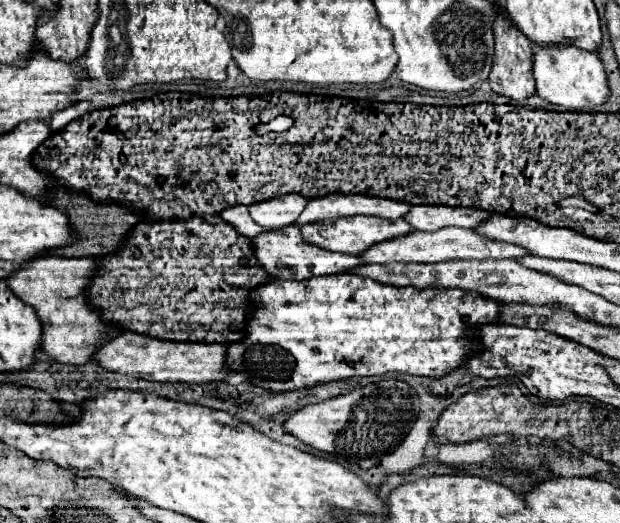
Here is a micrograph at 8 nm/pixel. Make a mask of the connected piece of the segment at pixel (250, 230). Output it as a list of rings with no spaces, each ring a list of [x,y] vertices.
[[[234,205],[232,209],[224,209],[224,211],[220,213],[220,217],[222,217],[226,223],[234,225],[242,235],[246,235],[246,237],[254,237],[254,235],[256,235],[256,221],[250,219],[250,213],[248,213],[246,207]]]

